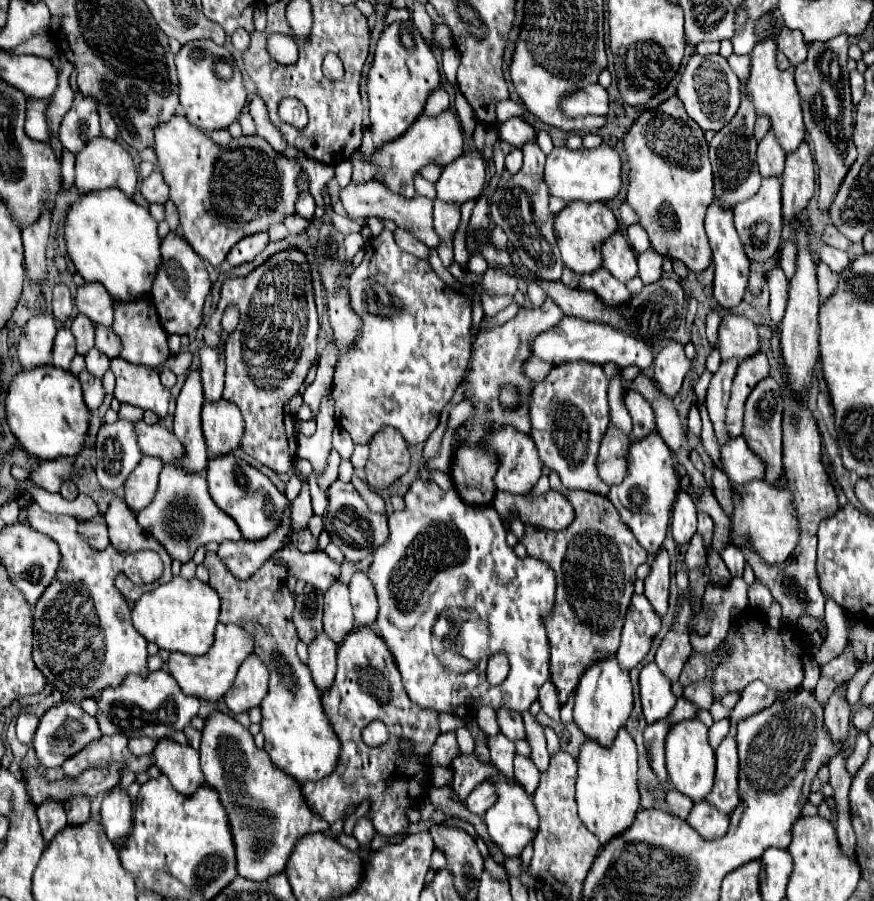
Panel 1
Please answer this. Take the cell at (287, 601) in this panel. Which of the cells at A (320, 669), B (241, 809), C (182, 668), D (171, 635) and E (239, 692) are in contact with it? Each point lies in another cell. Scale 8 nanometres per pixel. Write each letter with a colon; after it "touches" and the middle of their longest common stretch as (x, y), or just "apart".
A: touches (312, 677)
B: touches (279, 767)
C: touches (242, 630)
D: touches (219, 599)
E: touches (268, 675)

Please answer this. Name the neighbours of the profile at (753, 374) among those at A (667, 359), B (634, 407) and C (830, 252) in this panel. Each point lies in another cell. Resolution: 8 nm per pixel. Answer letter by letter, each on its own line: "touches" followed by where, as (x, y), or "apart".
A: apart
B: apart
C: apart

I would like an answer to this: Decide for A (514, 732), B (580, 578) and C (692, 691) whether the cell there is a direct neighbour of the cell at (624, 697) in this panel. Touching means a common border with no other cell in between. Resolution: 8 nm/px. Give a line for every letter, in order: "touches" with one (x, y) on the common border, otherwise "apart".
A: apart
B: touches (589, 665)
C: apart

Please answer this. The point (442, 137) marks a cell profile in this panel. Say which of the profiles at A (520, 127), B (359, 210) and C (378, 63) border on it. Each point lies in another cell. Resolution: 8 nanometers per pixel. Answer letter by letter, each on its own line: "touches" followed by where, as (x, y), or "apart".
A: apart
B: touches (386, 186)
C: touches (400, 135)

